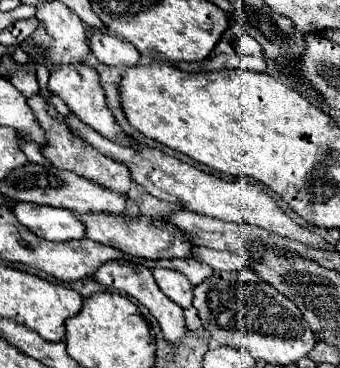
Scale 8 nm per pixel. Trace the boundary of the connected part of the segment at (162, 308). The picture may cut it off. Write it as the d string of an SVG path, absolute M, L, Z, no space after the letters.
M107 262L95 272L95 280L107 288L113 288L113 290L119 290L119 292L125 292L125 294L137 298L155 316L155 320L159 322L161 332L169 344L177 346L183 340L183 336L187 332L183 308L179 308L179 304L175 304L173 300L167 300L167 296L163 296L163 292L159 292L159 286L155 284L149 268L145 268L141 264L129 264L129 262Z

